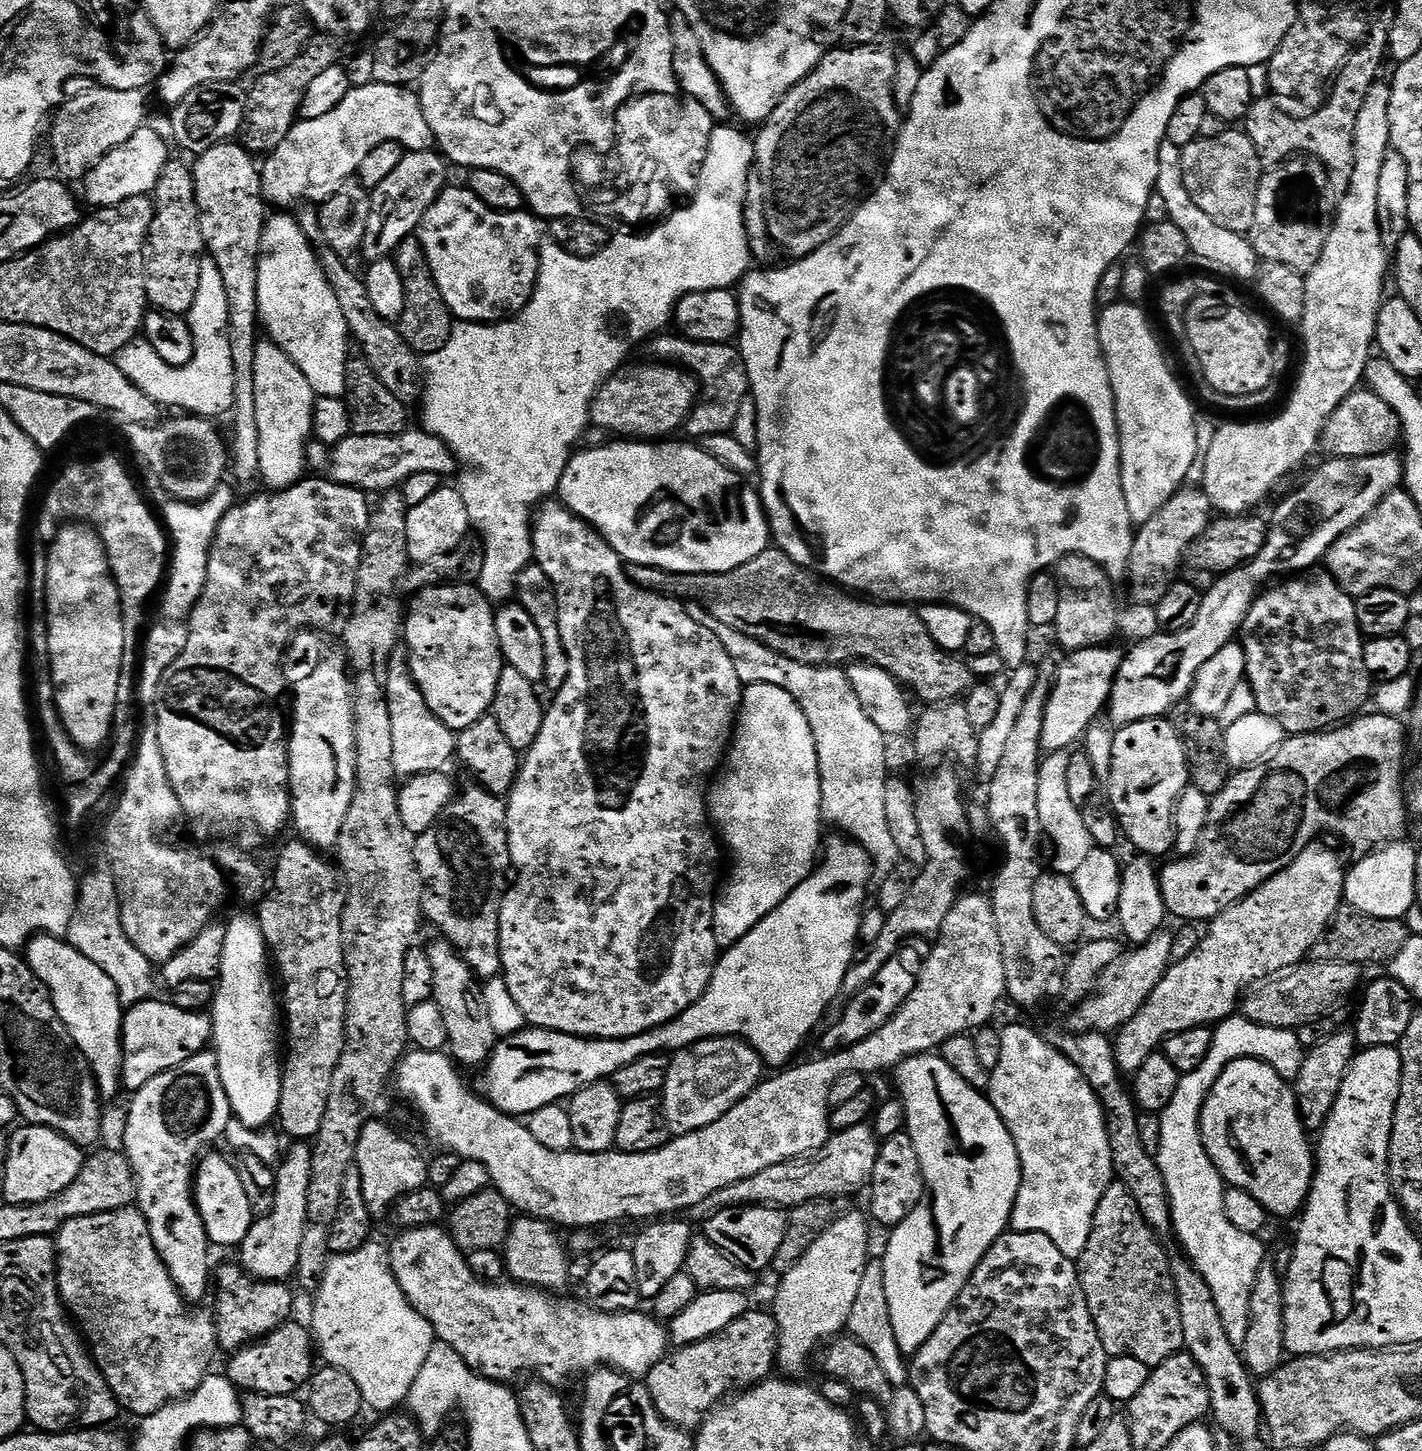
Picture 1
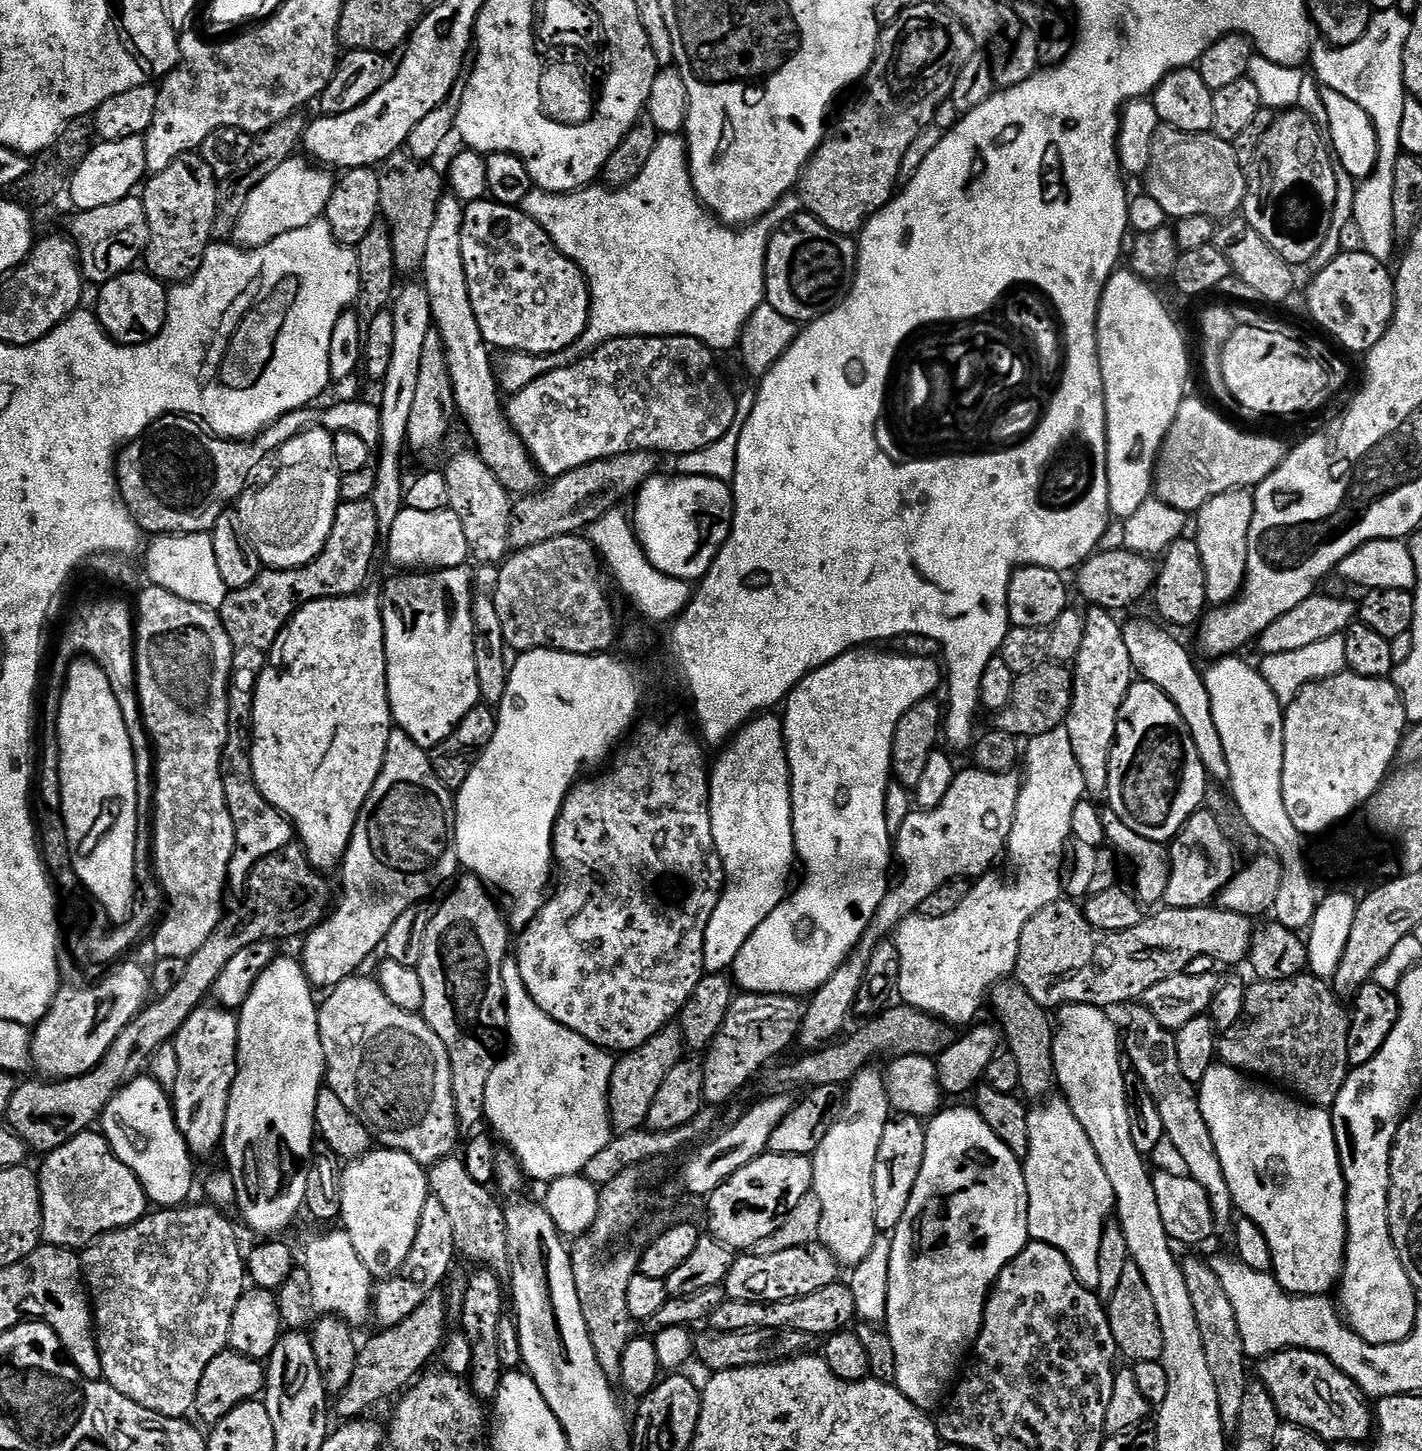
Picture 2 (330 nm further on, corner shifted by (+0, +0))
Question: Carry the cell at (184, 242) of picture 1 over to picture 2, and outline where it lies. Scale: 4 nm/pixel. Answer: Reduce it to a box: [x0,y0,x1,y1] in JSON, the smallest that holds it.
[141,153,219,286]

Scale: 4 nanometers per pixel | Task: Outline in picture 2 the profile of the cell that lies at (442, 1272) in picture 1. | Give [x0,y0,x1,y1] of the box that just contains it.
[340,1147,429,1278]

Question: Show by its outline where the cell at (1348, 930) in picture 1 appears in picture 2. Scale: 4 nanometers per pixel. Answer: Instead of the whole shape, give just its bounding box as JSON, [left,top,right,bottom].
[1014,898,1254,1010]

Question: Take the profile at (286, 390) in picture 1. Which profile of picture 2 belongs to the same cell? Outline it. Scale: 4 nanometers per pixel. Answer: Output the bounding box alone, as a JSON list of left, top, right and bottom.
[238,426,342,569]

